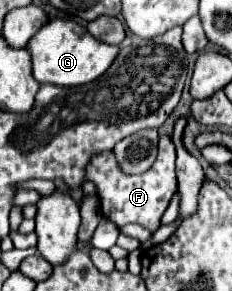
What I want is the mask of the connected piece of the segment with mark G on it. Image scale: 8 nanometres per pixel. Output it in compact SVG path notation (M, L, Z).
M53 19L45 23L35 37L29 41L33 59L33 77L39 83L51 83L59 87L77 87L101 77L119 53L119 47L111 47L103 41L93 39L85 27L71 19Z

